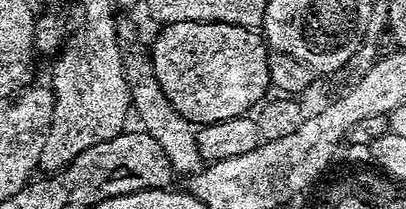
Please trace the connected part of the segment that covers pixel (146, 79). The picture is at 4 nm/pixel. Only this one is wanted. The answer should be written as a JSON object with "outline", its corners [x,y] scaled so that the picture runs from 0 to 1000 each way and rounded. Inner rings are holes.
{"outline":[[[305,86],[286,100],[286,187],[303,268],[305,354],[313,364],[315,435],[323,445],[328,531],[340,545],[355,632],[379,651],[416,751],[426,828],[446,842],[485,833],[507,780],[485,699],[483,622],[409,474],[399,411],[379,344],[372,254],[345,201],[333,115]]]}

